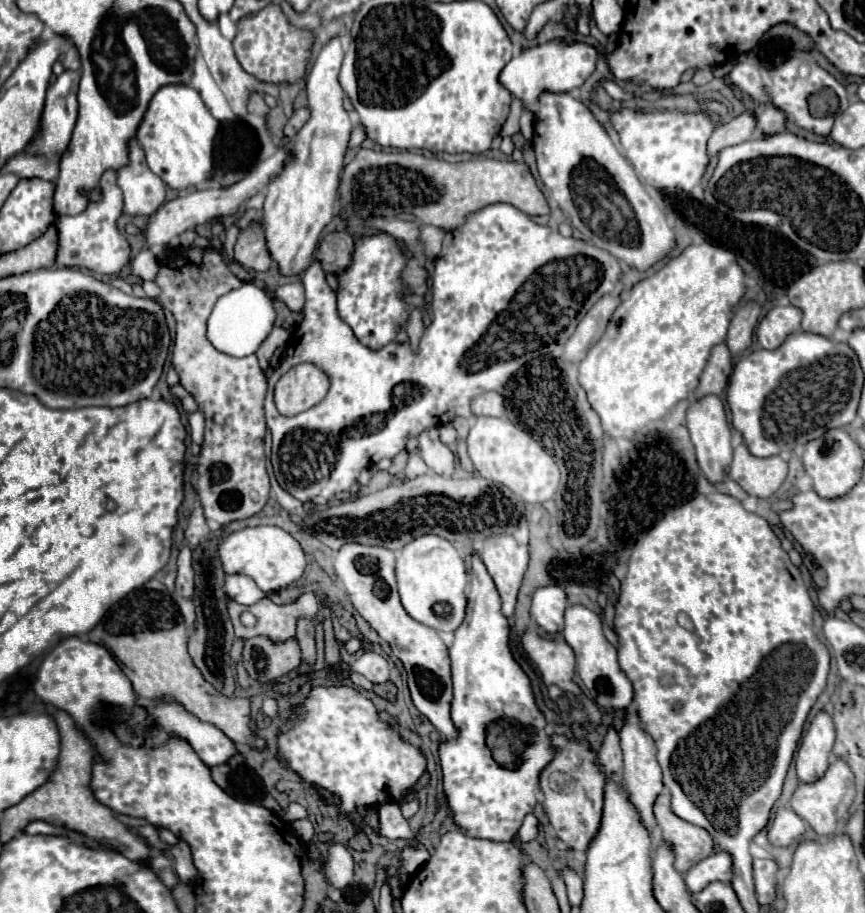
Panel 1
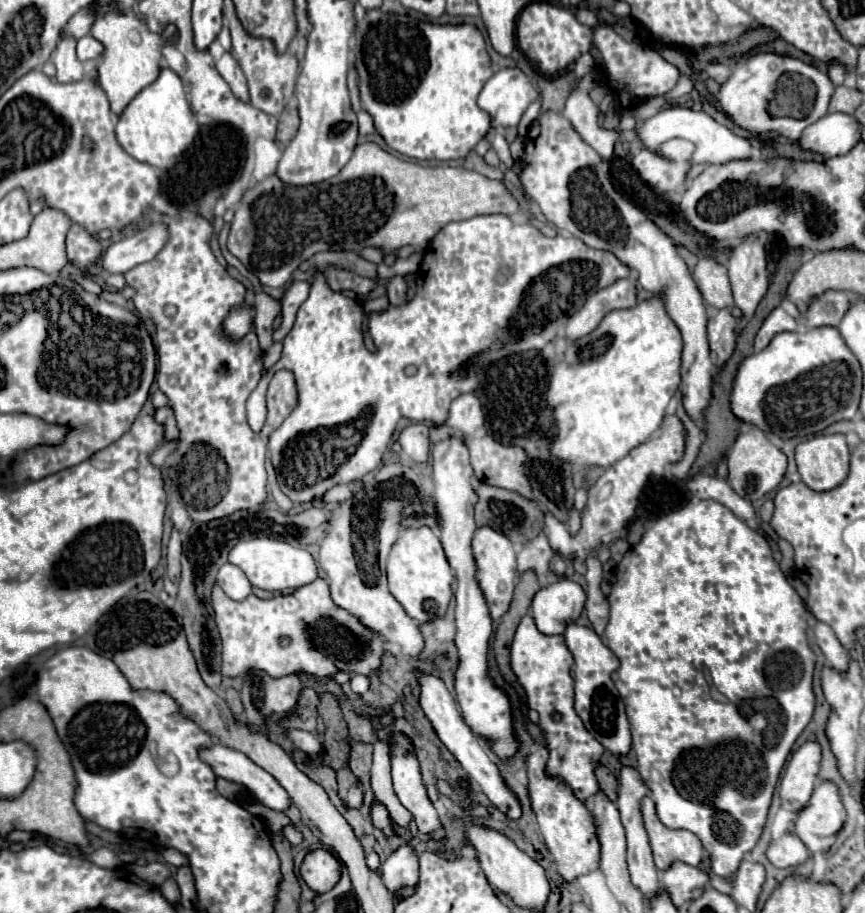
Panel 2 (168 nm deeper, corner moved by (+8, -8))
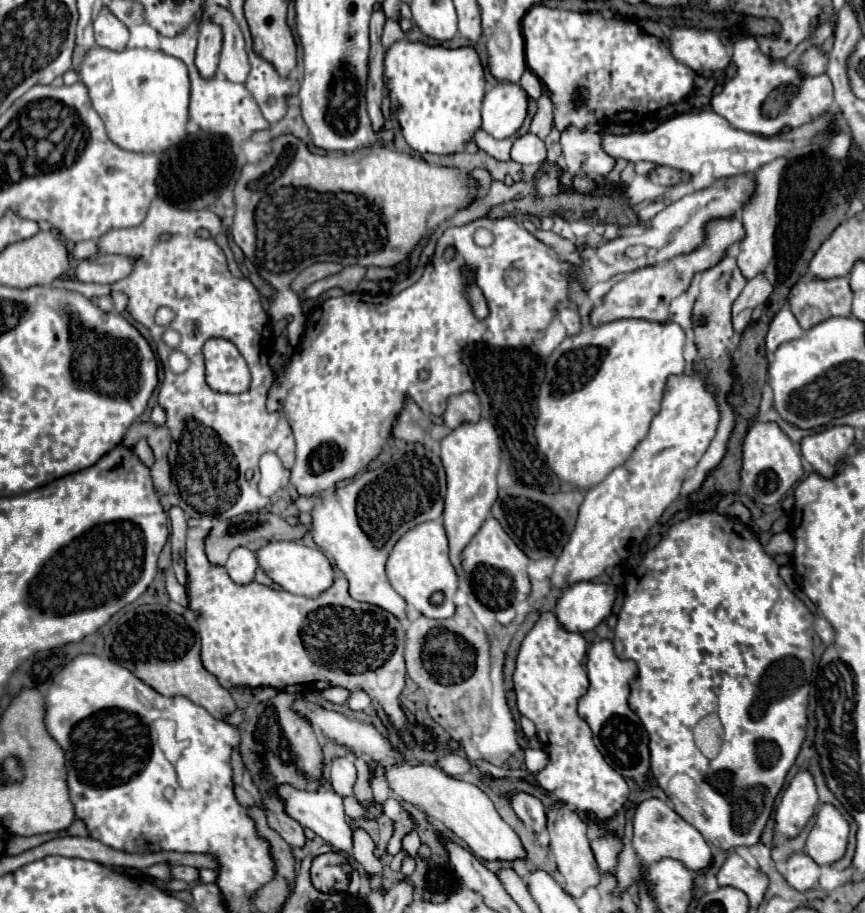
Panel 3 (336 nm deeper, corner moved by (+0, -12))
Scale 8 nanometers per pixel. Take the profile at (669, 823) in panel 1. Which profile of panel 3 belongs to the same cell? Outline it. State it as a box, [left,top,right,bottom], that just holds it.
[633,798,711,872]

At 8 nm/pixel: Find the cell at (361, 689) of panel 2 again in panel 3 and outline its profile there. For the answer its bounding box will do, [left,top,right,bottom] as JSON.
[347,690,371,712]

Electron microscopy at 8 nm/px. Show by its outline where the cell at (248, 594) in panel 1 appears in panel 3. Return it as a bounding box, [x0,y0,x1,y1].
[225,548,257,584]

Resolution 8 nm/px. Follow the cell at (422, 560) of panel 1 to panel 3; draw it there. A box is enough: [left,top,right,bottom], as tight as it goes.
[387,520,457,618]

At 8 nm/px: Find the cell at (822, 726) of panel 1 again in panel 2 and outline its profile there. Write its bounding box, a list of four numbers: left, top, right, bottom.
[781,740,821,812]

